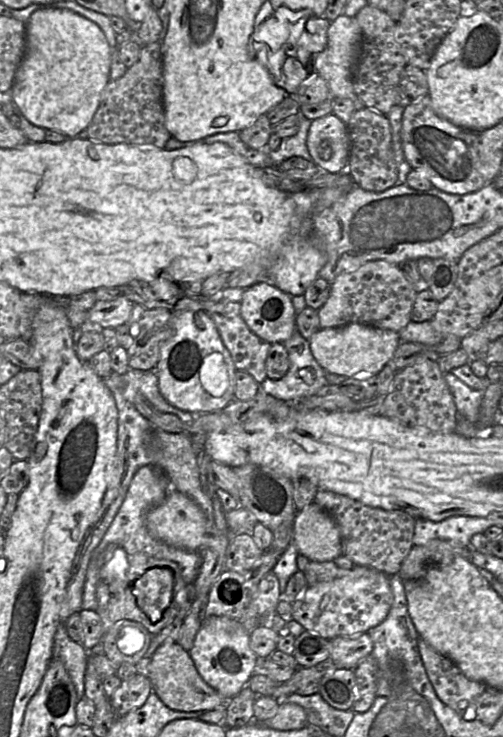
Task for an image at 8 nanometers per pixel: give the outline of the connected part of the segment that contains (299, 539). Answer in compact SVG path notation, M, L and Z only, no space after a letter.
M312 502L297 512L293 540L310 561L327 562L342 555L339 528L330 514Z

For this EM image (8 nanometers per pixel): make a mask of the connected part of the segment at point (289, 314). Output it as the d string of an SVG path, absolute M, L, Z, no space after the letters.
M259 282L244 289L240 305L249 329L270 344L283 343L296 330L297 313L291 295L271 282Z

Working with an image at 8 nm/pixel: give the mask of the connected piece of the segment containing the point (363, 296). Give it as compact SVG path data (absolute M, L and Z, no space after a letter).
M383 260L367 262L355 271L338 275L330 284L329 297L317 310L320 328L359 323L398 333L411 321L416 294L415 286L407 280L401 266Z

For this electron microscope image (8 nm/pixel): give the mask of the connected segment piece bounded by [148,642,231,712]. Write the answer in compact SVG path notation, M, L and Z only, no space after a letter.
M177 642L160 645L149 665L148 678L161 701L173 710L178 711L208 711L218 706L229 706L231 698L226 698L209 686L197 671L188 651Z

